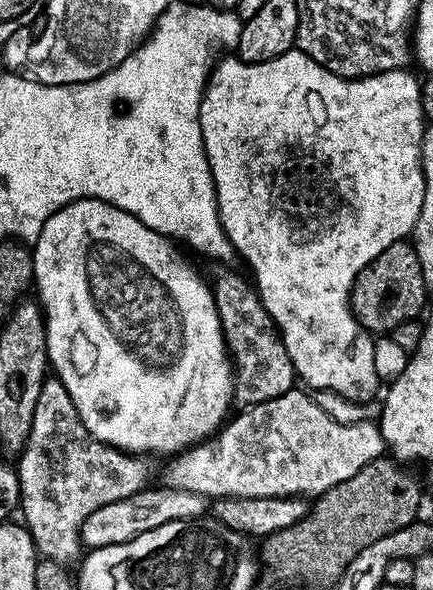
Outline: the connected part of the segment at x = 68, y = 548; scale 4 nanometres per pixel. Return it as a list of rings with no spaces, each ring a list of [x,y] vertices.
[[[48,376],[43,382],[41,394],[37,399],[36,412],[33,414],[32,428],[29,429],[28,440],[23,451],[17,458],[17,473],[19,475],[19,501],[21,503],[22,521],[27,530],[31,533],[32,540],[35,541],[36,551],[42,557],[53,560],[60,564],[71,564],[75,557],[80,557],[81,539],[79,529],[81,524],[97,508],[107,505],[113,501],[133,496],[148,485],[147,477],[151,470],[147,467],[148,459],[143,456],[136,456],[124,452],[119,460],[123,462],[121,466],[111,466],[111,462],[117,462],[117,456],[111,460],[109,456],[109,478],[107,472],[99,472],[99,441],[81,424],[81,416],[77,416],[77,408],[73,408],[73,400],[69,392],[65,392],[65,384],[61,384],[59,379]]]

